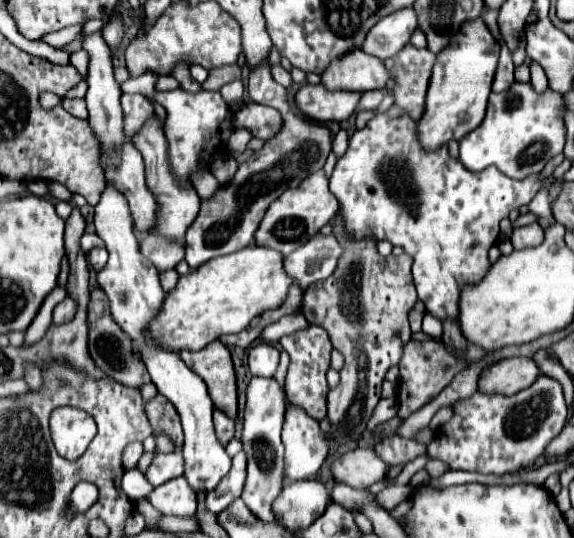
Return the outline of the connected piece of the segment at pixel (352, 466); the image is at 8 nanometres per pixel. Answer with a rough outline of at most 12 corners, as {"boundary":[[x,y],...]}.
{"boundary":[[373,448],[333,460],[339,484],[367,490],[385,478],[387,464]]}

